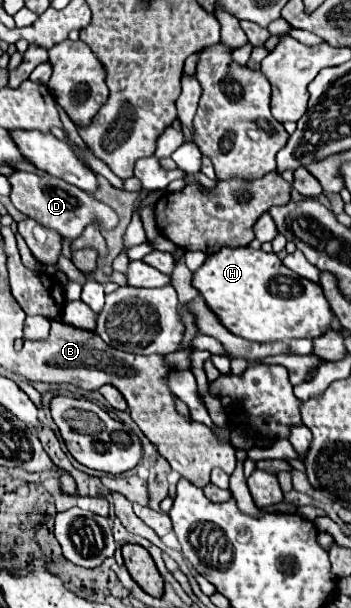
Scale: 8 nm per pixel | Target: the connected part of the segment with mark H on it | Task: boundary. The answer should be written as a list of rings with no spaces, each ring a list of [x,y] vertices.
[[[223,247],[219,253],[207,257],[201,269],[193,275],[193,285],[201,291],[201,297],[207,305],[219,315],[221,323],[235,335],[249,341],[291,341],[291,339],[317,339],[321,333],[329,331],[329,323],[333,323],[333,311],[329,309],[329,301],[323,295],[319,283],[309,281],[305,277],[297,277],[291,269],[287,269],[275,253],[255,251],[251,247]]]

